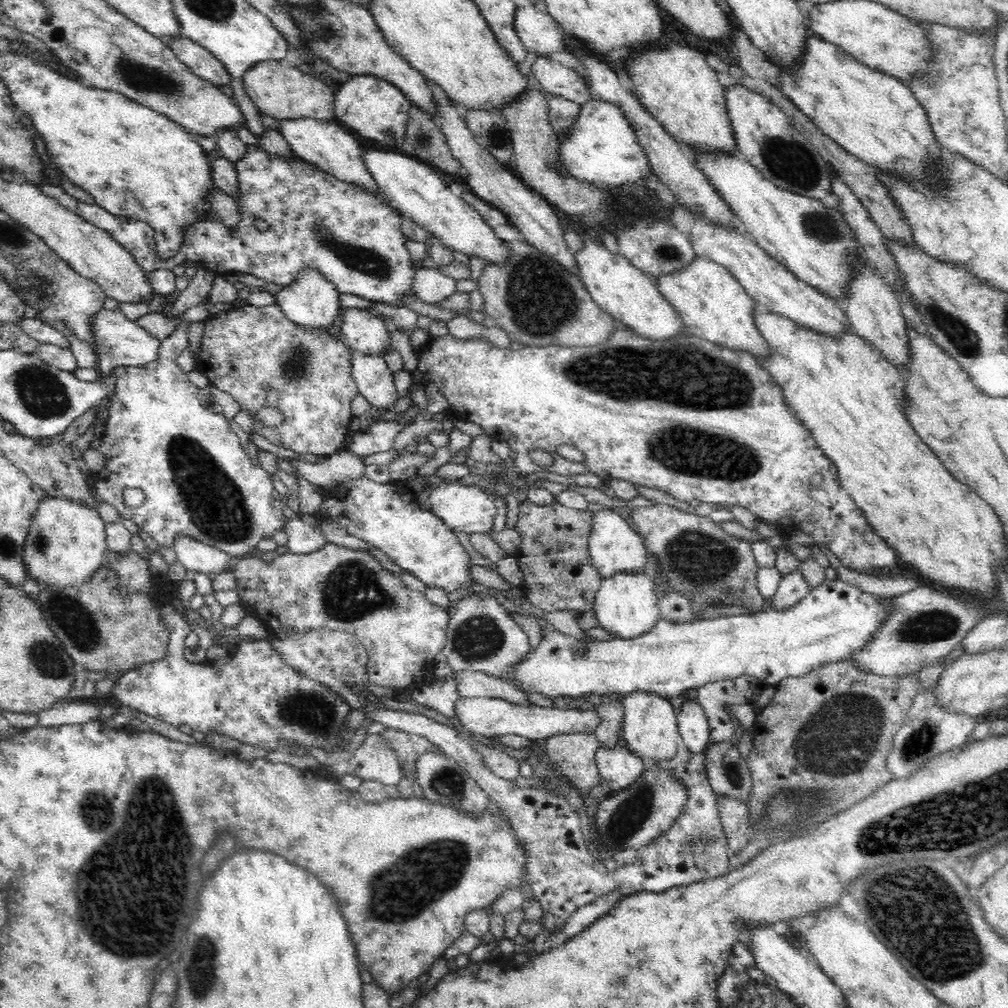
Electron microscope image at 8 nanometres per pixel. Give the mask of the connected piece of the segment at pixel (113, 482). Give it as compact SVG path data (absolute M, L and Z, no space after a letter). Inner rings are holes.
M202 301L200 304L196 304L196 306L186 310L186 312L176 320L176 330L172 332L166 340L161 342L161 352L154 362L142 364L142 366L116 367L113 369L113 375L116 379L115 390L106 403L109 409L109 415L105 420L106 426L99 447L99 451L102 452L104 458L106 458L106 466L102 468L102 472L98 473L98 478L94 485L97 490L97 495L100 496L102 501L114 506L120 515L132 520L134 524L137 524L138 528L146 530L159 546L173 548L174 540L176 540L175 536L186 535L194 537L195 540L200 540L203 544L212 545L214 548L226 552L231 558L240 558L255 550L262 538L272 537L276 530L284 529L286 520L291 514L288 514L286 509L281 506L281 503L278 503L277 494L268 472L262 469L262 467L256 467L256 465L251 463L246 451L244 451L242 445L240 445L240 438L232 431L226 417L204 406L202 399L200 399L200 393L198 393L199 388L188 379L188 373L184 373L176 361L176 358L178 358L184 350L189 348L188 333L186 330L188 324L194 321L205 321L208 318L208 301ZM124 488L140 488L145 494L145 501L138 507L128 507L126 503L124 503L124 496L122 495Z

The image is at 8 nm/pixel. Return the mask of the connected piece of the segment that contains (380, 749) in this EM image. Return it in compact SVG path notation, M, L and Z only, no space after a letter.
M378 733L367 735L367 739L351 754L350 762L336 762L334 768L341 775L351 774L363 781L380 781L382 784L388 784L388 786L397 786L403 778L402 767L400 767L396 751L387 743L382 734Z

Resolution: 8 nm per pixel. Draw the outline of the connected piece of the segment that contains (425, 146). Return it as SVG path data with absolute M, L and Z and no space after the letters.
M418 106L410 110L406 136L393 150L420 159L442 174L455 175L461 167L436 120Z

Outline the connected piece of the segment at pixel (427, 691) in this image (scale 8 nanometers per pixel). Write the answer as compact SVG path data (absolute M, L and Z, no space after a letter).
M449 678L446 682L436 681L434 685L421 685L415 690L412 690L409 696L408 702L418 702L433 708L440 714L446 717L452 718L454 714L454 706L456 706L456 700L459 699L458 682Z

